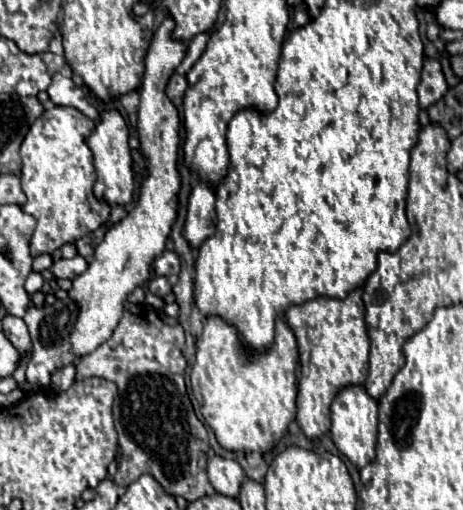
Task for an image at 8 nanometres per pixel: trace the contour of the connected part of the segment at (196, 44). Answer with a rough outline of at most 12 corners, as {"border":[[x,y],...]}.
{"border":[[209,32],[187,42],[187,54],[177,68],[185,76],[203,54]]}

